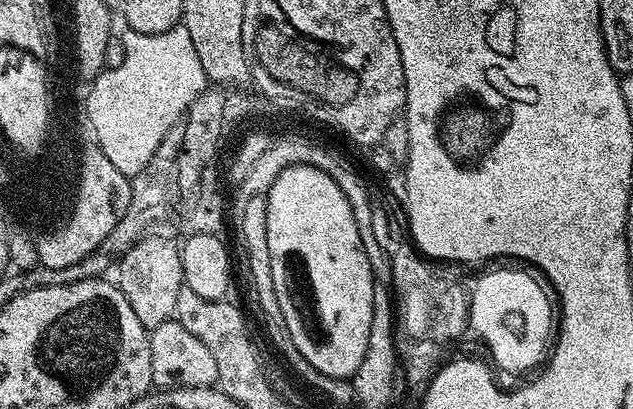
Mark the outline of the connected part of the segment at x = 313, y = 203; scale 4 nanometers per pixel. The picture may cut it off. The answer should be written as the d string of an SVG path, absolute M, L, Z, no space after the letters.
M294 165L282 170L279 177L265 191L264 200L272 287L276 287L276 303L280 303L280 315L284 315L284 323L288 323L288 335L292 335L292 343L296 343L298 357L308 359L308 363L312 363L312 367L316 367L316 371L329 377L353 378L358 372L360 363L364 363L364 351L368 351L368 331L372 327L372 307L374 306L374 276L372 267L368 263L364 233L353 217L353 209L349 205L348 199L344 197L344 192L337 186L335 179L330 178L324 171L308 165Z

